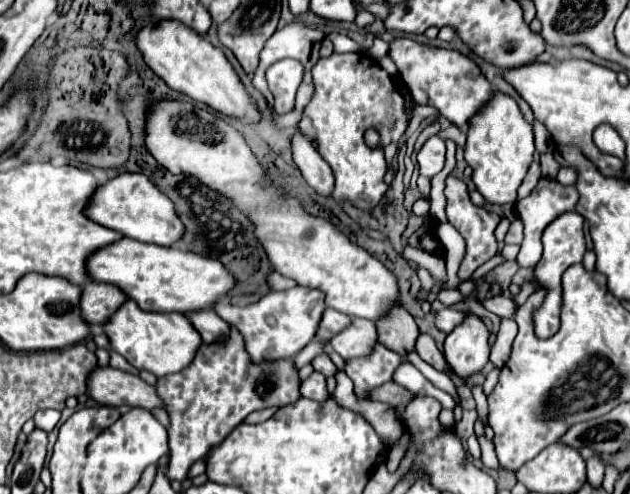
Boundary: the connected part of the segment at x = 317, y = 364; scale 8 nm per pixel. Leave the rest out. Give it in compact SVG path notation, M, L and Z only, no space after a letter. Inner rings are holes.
M328 354L316 356L316 358L312 360L312 366L314 366L316 372L320 372L320 374L324 374L324 376L334 376L334 374L338 372L338 368L332 364L332 360L328 358Z

